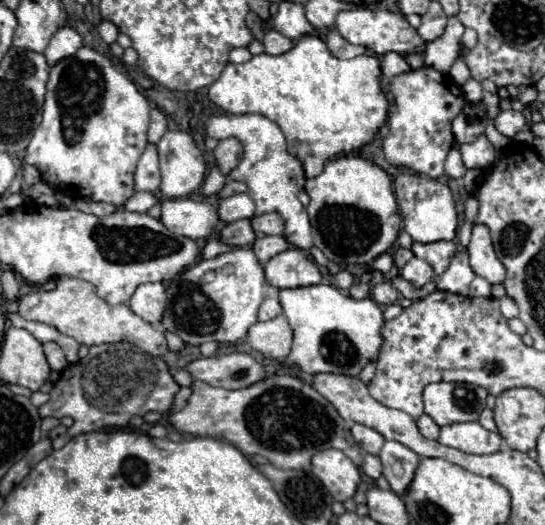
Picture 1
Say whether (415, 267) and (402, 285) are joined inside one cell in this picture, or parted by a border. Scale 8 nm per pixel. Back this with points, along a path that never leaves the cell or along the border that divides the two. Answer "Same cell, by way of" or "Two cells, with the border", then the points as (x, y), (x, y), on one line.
Two cells, with the border (399, 275), (403, 276), (403, 278), (405, 278), (407, 282), (410, 282), (416, 289), (424, 288), (429, 282), (435, 280)

